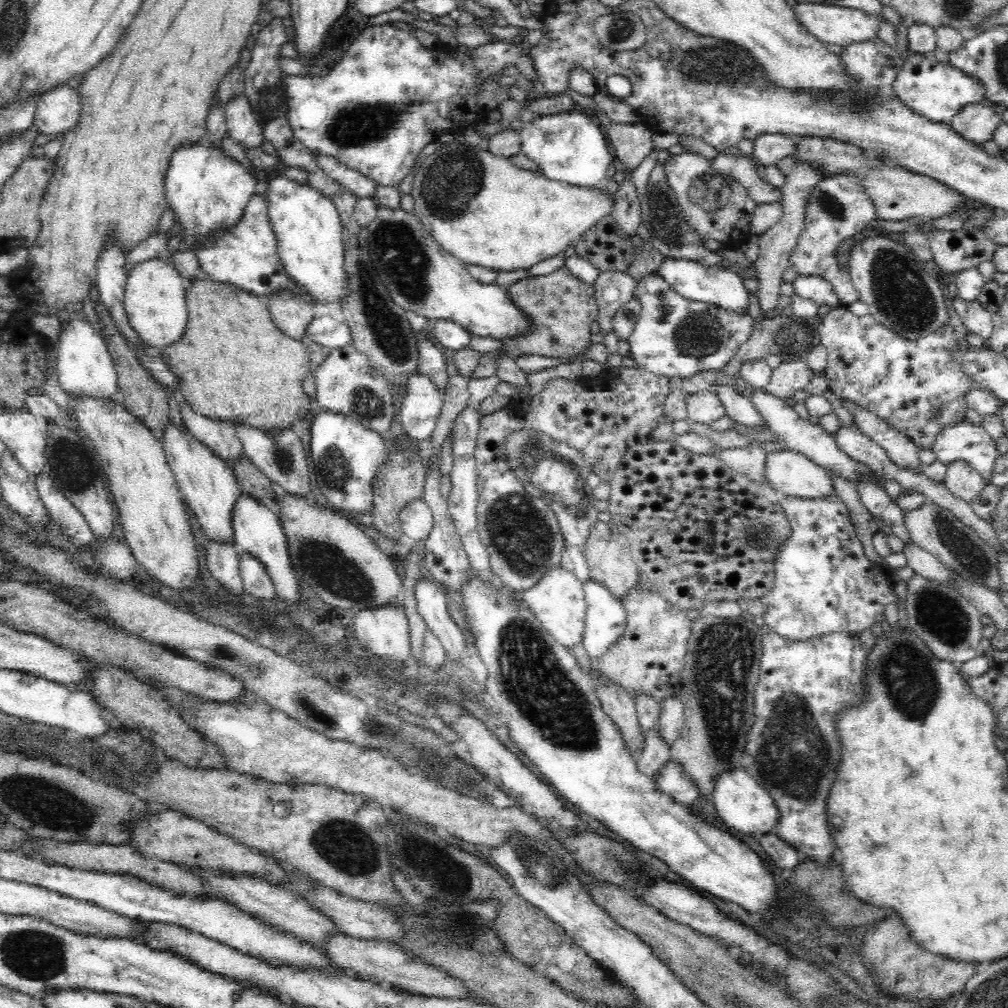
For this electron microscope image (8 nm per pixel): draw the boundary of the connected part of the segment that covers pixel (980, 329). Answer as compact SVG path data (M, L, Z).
M954 300L954 318L956 324L972 334L978 334L980 338L984 338L986 342L990 340L992 332L994 332L994 314L990 314L988 308L984 308L978 300L974 302L964 302L964 300Z

